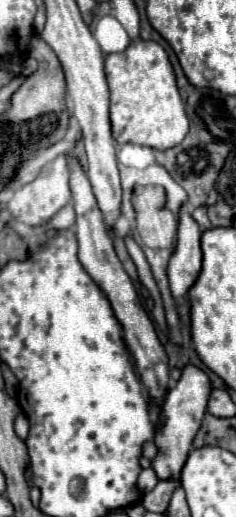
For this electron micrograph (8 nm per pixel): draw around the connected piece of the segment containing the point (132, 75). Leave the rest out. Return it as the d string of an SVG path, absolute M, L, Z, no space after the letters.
M135 41L123 53L109 55L105 59L105 75L111 93L111 127L117 143L135 143L165 151L185 139L189 119L171 61L159 43Z

